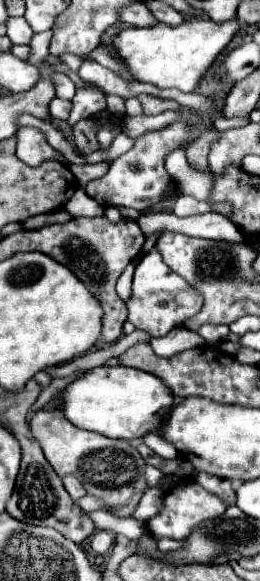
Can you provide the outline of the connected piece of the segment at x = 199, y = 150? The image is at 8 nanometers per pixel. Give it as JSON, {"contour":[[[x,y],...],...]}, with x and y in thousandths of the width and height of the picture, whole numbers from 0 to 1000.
{"contour":[[[781,225],[758,239],[742,239],[719,250],[719,277],[727,277],[727,284],[750,287],[750,291],[765,291],[765,294],[804,294],[796,267],[804,267],[812,250],[835,239],[842,239],[842,229],[835,225]]]}

